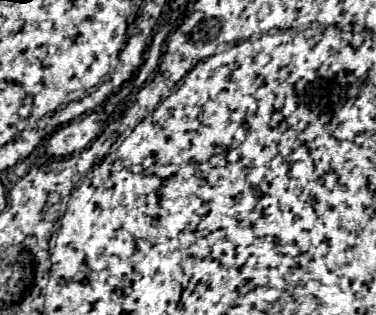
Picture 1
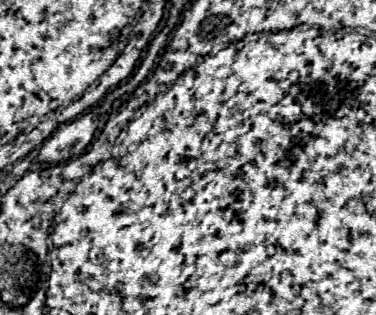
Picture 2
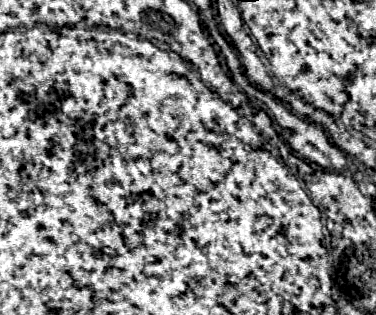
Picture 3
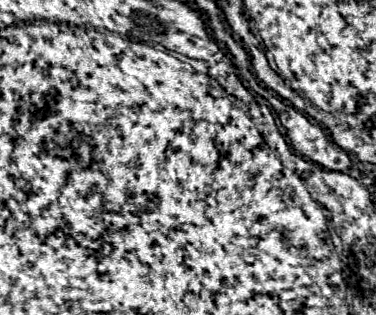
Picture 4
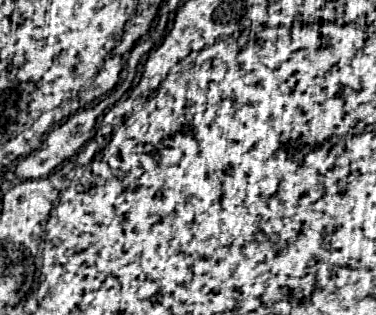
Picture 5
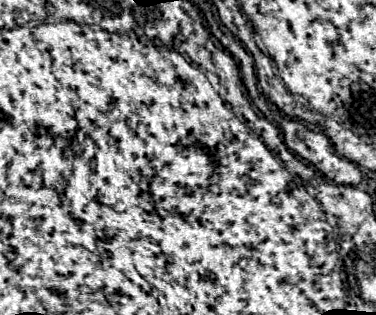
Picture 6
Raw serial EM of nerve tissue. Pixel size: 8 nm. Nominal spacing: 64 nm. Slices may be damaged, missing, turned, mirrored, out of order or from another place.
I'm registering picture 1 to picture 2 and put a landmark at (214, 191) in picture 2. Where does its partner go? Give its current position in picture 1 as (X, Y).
(214, 195)

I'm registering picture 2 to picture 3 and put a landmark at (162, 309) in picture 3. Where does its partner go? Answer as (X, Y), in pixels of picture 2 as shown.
(216, 307)

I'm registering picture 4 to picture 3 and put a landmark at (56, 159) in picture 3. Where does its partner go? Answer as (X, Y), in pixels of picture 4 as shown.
(48, 164)

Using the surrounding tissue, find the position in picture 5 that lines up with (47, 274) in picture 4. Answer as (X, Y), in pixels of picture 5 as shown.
(324, 269)

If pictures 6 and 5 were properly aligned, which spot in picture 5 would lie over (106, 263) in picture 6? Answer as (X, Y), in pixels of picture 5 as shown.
(264, 265)

